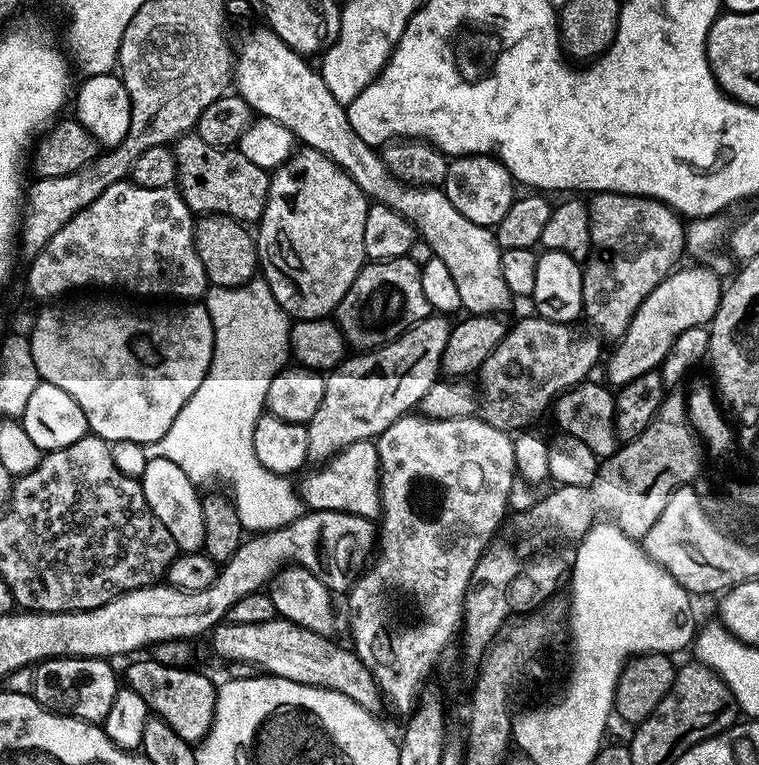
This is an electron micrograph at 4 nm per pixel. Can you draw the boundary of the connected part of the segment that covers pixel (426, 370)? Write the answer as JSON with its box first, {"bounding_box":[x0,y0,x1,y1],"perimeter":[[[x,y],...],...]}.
{"bounding_box":[306,314,454,458],"perimeter":[[[429,314],[425,320],[408,329],[397,340],[380,346],[384,348],[376,348],[365,356],[354,357],[353,360],[352,357],[345,359],[344,363],[327,377],[324,402],[306,425],[311,451],[315,455],[317,452],[318,455],[324,456],[323,458],[331,458],[359,440],[375,441],[400,416],[409,415],[415,409],[412,407],[415,404],[417,407],[423,401],[424,395],[441,379],[444,352],[448,349],[448,340],[452,337],[454,327],[453,321],[448,320],[451,319],[444,314]]]}

